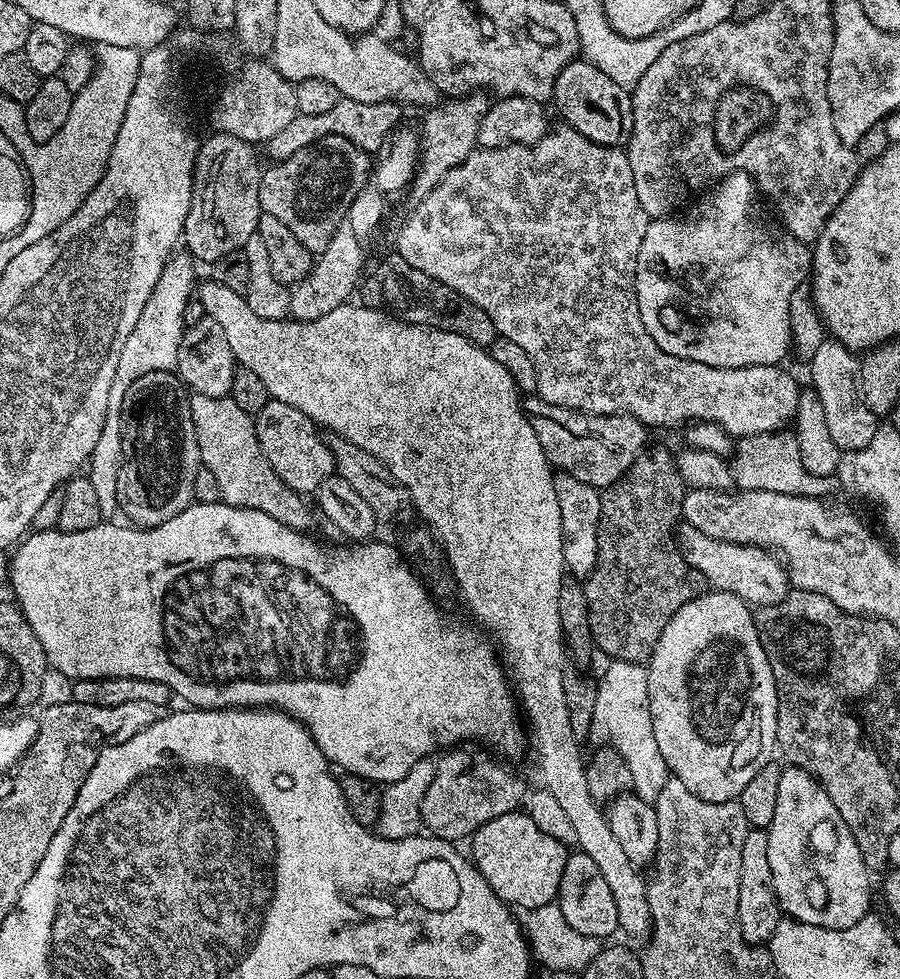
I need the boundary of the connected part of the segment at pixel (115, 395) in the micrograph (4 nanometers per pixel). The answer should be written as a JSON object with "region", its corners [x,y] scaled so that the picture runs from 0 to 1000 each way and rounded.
{"region":[[[200,255],[187,263],[180,280],[176,280],[176,288],[171,288],[171,296],[167,296],[167,304],[162,304],[162,313],[158,313],[158,321],[153,321],[153,329],[149,329],[149,337],[144,337],[144,345],[140,345],[136,353],[136,363],[131,366],[131,378],[127,378],[127,390],[122,390],[122,411],[118,411],[118,431],[113,435],[113,443],[109,443],[109,453],[104,455],[101,467],[96,475],[98,491],[104,496],[104,506],[109,508],[109,521],[112,528],[124,529],[130,526],[131,484],[136,476],[136,407],[140,407],[140,398],[158,382],[168,380],[192,379],[198,370],[198,358],[204,344],[204,318],[207,308],[216,304],[216,295],[220,290],[218,282],[219,267],[208,256]]]}

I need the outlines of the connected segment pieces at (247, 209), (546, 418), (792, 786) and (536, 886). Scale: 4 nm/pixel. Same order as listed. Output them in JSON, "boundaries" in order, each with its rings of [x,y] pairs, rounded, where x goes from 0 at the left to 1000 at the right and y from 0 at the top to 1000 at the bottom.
{"boundaries":[[[[237,134],[237,139],[221,144],[218,152],[218,175],[213,194],[213,209],[207,219],[203,248],[208,256],[219,267],[234,268],[247,266],[251,259],[266,257],[276,246],[286,240],[284,232],[289,226],[289,178],[291,168],[284,164],[286,152],[274,147],[269,141],[260,141],[260,137]]],[[[587,402],[581,406],[582,422],[593,435],[593,443],[598,443],[598,451],[602,451],[604,463],[609,466],[609,472],[614,479],[623,483],[642,488],[663,501],[674,501],[693,487],[693,482],[707,470],[712,462],[717,461],[721,453],[721,438],[712,429],[690,423],[688,425],[656,425],[647,421],[636,421],[632,417],[626,417],[619,413],[612,413],[601,409],[599,403]]],[[[872,783],[864,799],[864,823],[860,823],[860,836],[851,847],[853,851],[853,875],[856,893],[860,901],[862,916],[868,928],[879,939],[914,948],[943,948],[958,937],[966,935],[964,922],[969,919],[969,899],[967,889],[944,852],[944,844],[936,840],[931,823],[922,819],[922,811],[890,784]]],[[[586,828],[558,831],[540,840],[522,855],[523,862],[524,882],[536,897],[540,897],[549,913],[570,928],[607,925],[621,916],[624,889],[631,879],[632,867],[624,860],[611,856],[611,852],[602,852]]]]}

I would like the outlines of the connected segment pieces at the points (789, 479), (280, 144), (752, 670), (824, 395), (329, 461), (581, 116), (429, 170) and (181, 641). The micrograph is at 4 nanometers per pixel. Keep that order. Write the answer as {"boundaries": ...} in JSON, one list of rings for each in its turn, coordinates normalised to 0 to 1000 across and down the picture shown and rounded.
{"boundaries":[[[[880,439],[840,441],[836,445],[821,446],[816,454],[816,469],[811,477],[817,497],[822,501],[860,501],[864,505],[920,509],[929,498],[924,486],[906,486],[891,476],[887,447]]],[[[378,100],[374,101],[371,110],[361,115],[348,118],[330,116],[327,125],[322,125],[322,129],[309,133],[309,137],[304,137],[304,141],[300,141],[296,145],[296,152],[298,151],[303,164],[317,163],[322,161],[322,157],[331,157],[331,153],[336,153],[358,141],[379,139],[393,145],[393,149],[398,149],[403,155],[418,157],[430,148],[432,139],[446,126],[444,114],[447,114],[446,107],[434,102],[412,106],[411,104],[393,104]]],[[[788,603],[781,609],[772,609],[762,619],[758,619],[740,635],[740,644],[736,644],[736,652],[731,652],[731,660],[727,660],[723,674],[718,678],[720,684],[720,708],[722,709],[722,733],[727,737],[727,758],[731,758],[731,766],[740,778],[743,790],[751,793],[776,815],[784,819],[807,819],[808,817],[821,818],[824,807],[833,800],[833,795],[847,787],[859,775],[858,767],[863,767],[862,739],[864,737],[864,709],[858,681],[853,675],[853,669],[849,663],[849,657],[844,655],[844,649],[840,642],[840,631],[837,622],[824,611],[820,611],[810,605]]],[[[918,345],[904,366],[900,370],[902,376],[901,399],[913,407],[913,420],[918,423],[918,436],[922,439],[927,451],[934,463],[950,464],[958,460],[971,447],[976,434],[976,427],[967,419],[962,419],[962,411],[958,411],[956,401],[956,370],[957,365],[946,360],[936,349]]],[[[300,407],[282,428],[287,451],[291,456],[291,464],[296,464],[296,472],[304,476],[304,484],[309,484],[309,488],[313,488],[322,501],[350,505],[358,492],[373,482],[373,470],[364,458],[363,448],[353,434],[336,423],[336,419],[327,419],[327,415],[318,415],[318,411]]],[[[641,59],[624,70],[613,93],[613,102],[627,117],[626,126],[656,141],[656,145],[664,145],[674,151],[697,148],[702,137],[701,93],[687,88],[682,80],[673,80],[673,76],[654,61]]],[[[502,100],[470,115],[471,131],[469,130],[467,140],[467,170],[462,173],[462,180],[456,189],[459,205],[473,202],[473,198],[478,198],[478,194],[482,194],[482,190],[487,190],[487,186],[491,186],[491,182],[496,182],[496,178],[504,174],[504,170],[512,168],[521,157],[529,154],[533,124],[531,114],[528,114],[519,106],[520,104],[516,100]]],[[[214,513],[202,525],[189,529],[189,533],[180,533],[170,539],[137,539],[124,534],[129,533],[113,533],[100,541],[86,543],[40,541],[28,547],[11,568],[11,602],[18,608],[14,609],[17,616],[21,617],[42,656],[47,656],[54,679],[80,696],[170,695],[182,698],[188,708],[196,710],[197,707],[206,715],[203,718],[214,723],[296,723],[313,726],[337,739],[366,781],[382,784],[378,787],[401,793],[403,797],[412,797],[419,803],[452,798],[459,792],[460,778],[490,766],[514,761],[511,760],[514,756],[530,756],[539,760],[533,761],[539,765],[548,764],[542,766],[557,768],[551,769],[557,773],[576,771],[582,756],[584,760],[580,727],[570,700],[562,689],[557,671],[556,674],[551,671],[546,656],[541,654],[543,651],[528,636],[514,637],[511,633],[501,633],[501,628],[476,617],[476,609],[469,608],[467,596],[458,592],[449,579],[440,577],[440,564],[428,554],[391,554],[386,557],[388,560],[359,560],[353,553],[346,552],[342,543],[330,543],[328,539],[309,533],[309,529],[291,525],[291,521],[266,519],[248,513]]]]}

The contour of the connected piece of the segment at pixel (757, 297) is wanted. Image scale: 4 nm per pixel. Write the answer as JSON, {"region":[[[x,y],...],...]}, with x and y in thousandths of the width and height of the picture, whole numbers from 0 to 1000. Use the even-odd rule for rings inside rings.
{"region":[[[814,178],[799,185],[790,194],[783,195],[777,201],[779,204],[774,203],[759,219],[721,224],[718,239],[713,243],[713,251],[704,263],[707,303],[709,304],[713,333],[718,333],[722,345],[727,345],[729,352],[740,362],[749,362],[754,368],[780,370],[784,374],[793,374],[794,376],[828,376],[829,374],[847,374],[848,372],[867,372],[870,369],[870,364],[881,354],[882,330],[879,327],[878,319],[878,311],[881,306],[879,301],[887,291],[899,285],[902,277],[902,259],[894,246],[882,243],[871,236],[870,232],[852,233],[851,230],[843,229],[836,222],[836,196],[838,197],[838,185],[834,180]]]}

